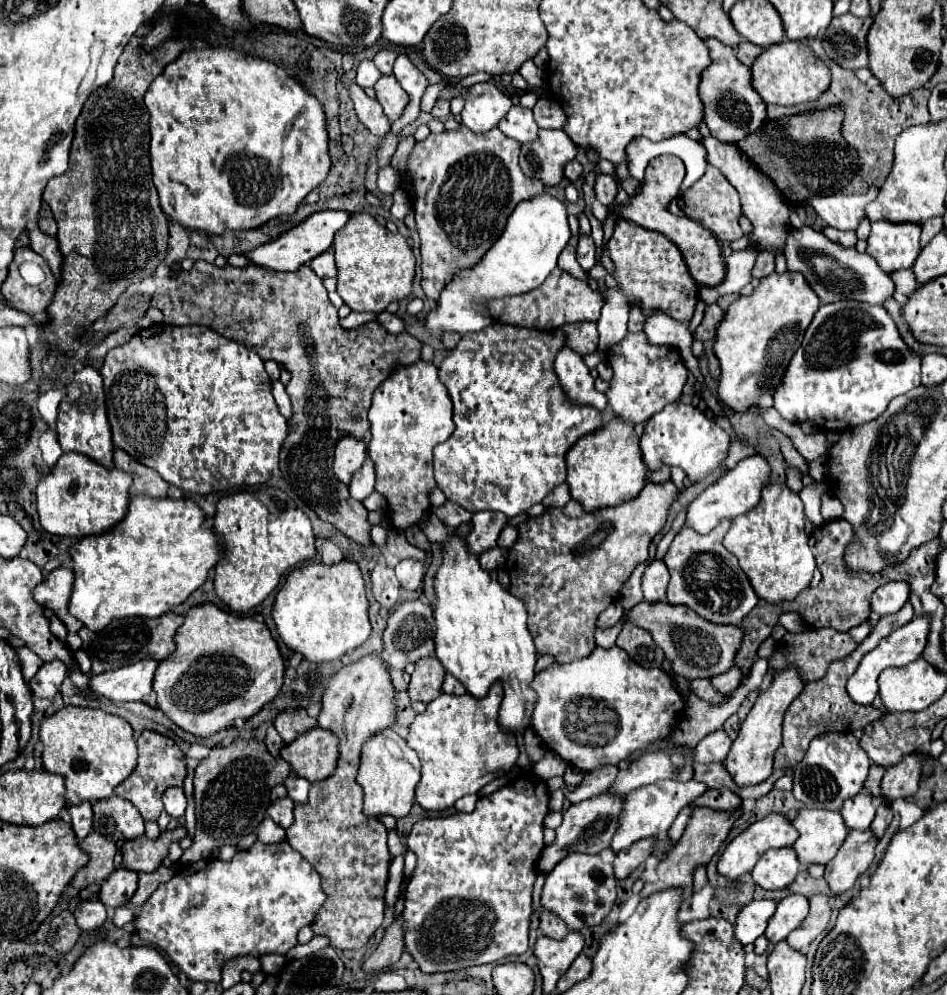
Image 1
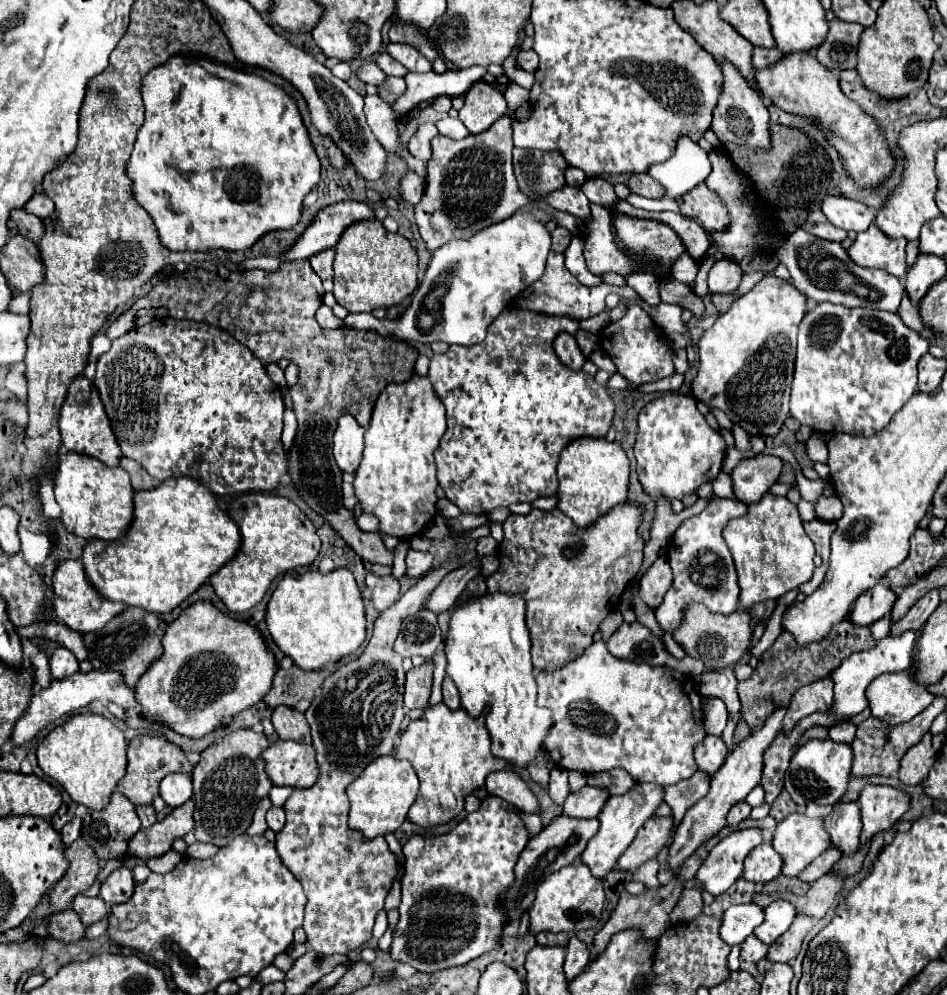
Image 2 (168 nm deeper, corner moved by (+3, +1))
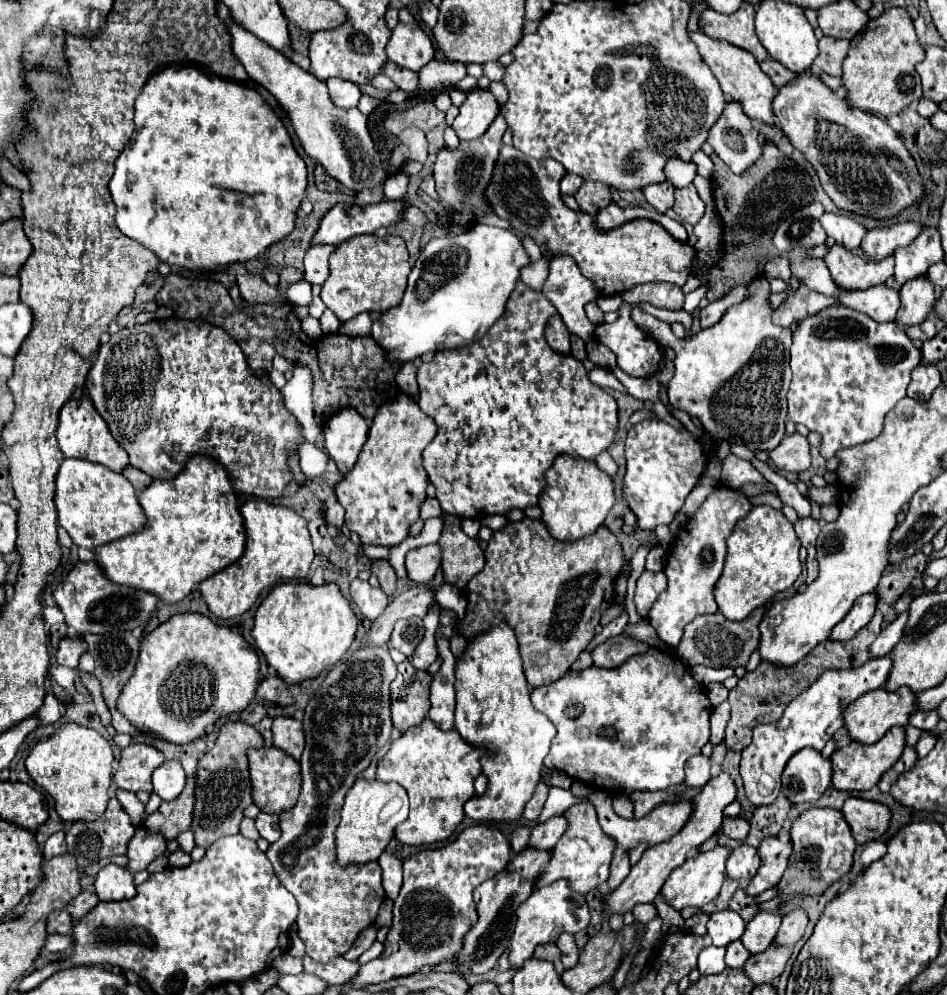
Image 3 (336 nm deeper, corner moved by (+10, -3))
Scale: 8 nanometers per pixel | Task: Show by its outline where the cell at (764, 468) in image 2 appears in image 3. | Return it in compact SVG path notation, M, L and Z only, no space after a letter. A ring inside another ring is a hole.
M793 433L789 437L785 437L779 447L775 447L769 453L771 465L775 469L783 469L783 471L805 471L811 465L811 455L809 455L809 443L807 437Z

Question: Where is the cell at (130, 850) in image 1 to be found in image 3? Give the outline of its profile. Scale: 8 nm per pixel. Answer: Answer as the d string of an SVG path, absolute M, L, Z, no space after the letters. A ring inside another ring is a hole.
M195 775L187 779L183 793L177 799L173 799L173 803L161 803L161 807L155 813L147 815L143 829L147 833L161 833L165 841L171 841L179 833L187 831L191 827L191 815L193 815L193 803L195 803L193 783L195 783Z

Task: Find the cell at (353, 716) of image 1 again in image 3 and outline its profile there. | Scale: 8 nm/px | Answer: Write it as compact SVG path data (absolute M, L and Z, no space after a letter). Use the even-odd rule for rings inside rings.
M363 645L351 659L329 671L303 715L307 745L299 759L303 775L301 795L293 809L279 815L281 837L267 849L267 859L279 881L299 903L297 933L307 947L307 955L319 963L343 957L357 935L375 923L379 905L385 899L377 861L363 867L339 865L335 829L349 787L391 737L389 685L395 675L397 665L389 657L387 645Z

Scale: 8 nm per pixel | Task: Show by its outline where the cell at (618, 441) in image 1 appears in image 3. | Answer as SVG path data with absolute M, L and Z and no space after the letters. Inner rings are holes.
M559 455L547 471L545 479L547 487L539 495L539 507L543 511L541 519L557 541L577 541L593 533L599 525L603 525L609 509L615 505L613 479L601 471L595 461Z

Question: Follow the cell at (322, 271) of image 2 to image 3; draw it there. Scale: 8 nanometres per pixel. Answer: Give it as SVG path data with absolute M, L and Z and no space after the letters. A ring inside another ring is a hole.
M317 245L317 247L311 247L305 255L305 279L315 285L323 285L327 275L329 275L329 267L327 267L327 259L331 255L335 247L333 245Z

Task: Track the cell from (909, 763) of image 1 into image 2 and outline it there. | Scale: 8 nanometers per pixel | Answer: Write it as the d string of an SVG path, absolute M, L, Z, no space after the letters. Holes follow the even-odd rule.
M866 785L860 791L858 803L864 825L860 839L868 841L886 829L892 829L896 821L900 821L910 807L910 797L896 787Z

